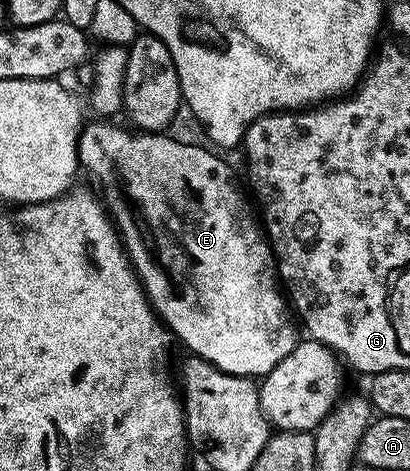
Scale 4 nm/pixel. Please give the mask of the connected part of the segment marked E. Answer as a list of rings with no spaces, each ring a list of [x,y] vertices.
[[[114,121],[98,122],[102,123],[88,124],[89,122],[87,122],[79,130],[78,162],[81,170],[83,172],[87,171],[98,182],[99,188],[97,187],[97,190],[100,192],[100,202],[106,208],[120,236],[120,242],[126,252],[126,258],[134,266],[134,271],[146,291],[146,298],[150,300],[151,307],[160,316],[162,322],[166,324],[169,334],[177,342],[179,339],[190,350],[187,352],[191,356],[208,361],[213,367],[229,375],[264,377],[280,361],[284,361],[284,357],[288,357],[288,353],[292,353],[292,349],[300,341],[300,331],[296,326],[295,316],[288,306],[287,296],[280,286],[274,248],[271,247],[270,240],[266,238],[255,212],[254,215],[250,212],[250,207],[246,204],[245,197],[238,192],[237,185],[230,180],[229,165],[221,163],[213,155],[213,153],[215,154],[213,150],[210,150],[211,152],[198,151],[196,144],[181,143],[180,140],[166,135],[170,133],[135,133],[133,130],[130,130],[130,132],[125,131],[122,127],[117,127]]]

